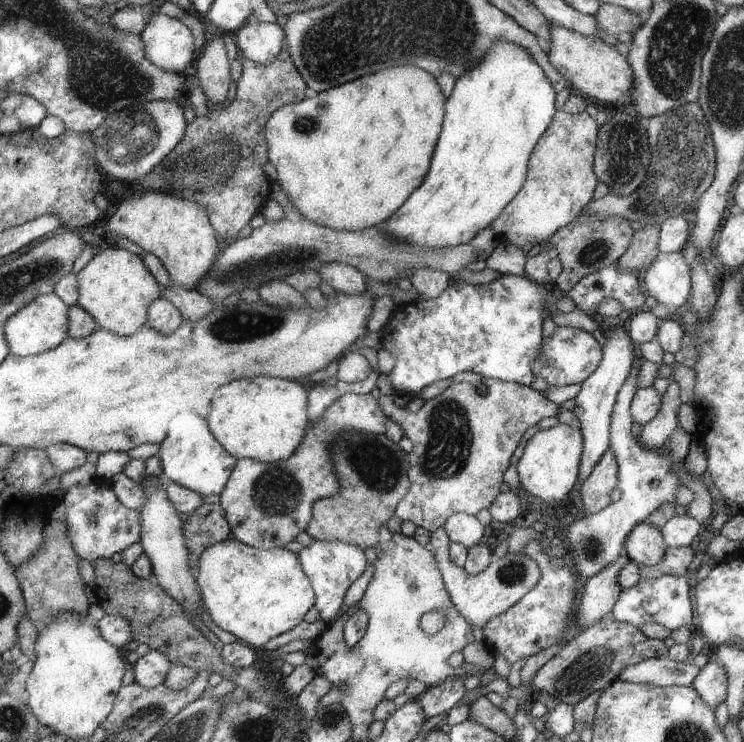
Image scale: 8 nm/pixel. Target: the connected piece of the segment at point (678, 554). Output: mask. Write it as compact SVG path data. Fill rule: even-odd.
M667 548L663 560L657 566L643 566L639 564L641 580L657 580L661 576L677 576L681 578L693 558L693 550L689 548Z

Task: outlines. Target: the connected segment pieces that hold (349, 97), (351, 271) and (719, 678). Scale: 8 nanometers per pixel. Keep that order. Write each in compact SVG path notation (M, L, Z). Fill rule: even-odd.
M397 66L397 68L387 68L381 70L377 74L371 76L363 76L357 78L353 82L335 86L331 90L319 92L311 98L303 98L303 102L295 102L291 106L283 106L279 110L275 110L271 114L271 118L267 120L265 126L265 140L267 140L267 158L271 160L271 166L275 168L275 178L277 184L283 188L289 206L293 208L297 218L305 218L307 222L313 222L321 228L329 228L329 230L337 230L337 232L361 232L361 230L369 230L369 228L377 228L379 224L383 224L385 220L389 220L401 206L403 202L407 202L407 198L423 184L429 166L431 166L431 158L433 158L433 150L435 144L439 140L441 128L443 128L443 118L445 118L445 96L441 86L437 84L435 76L413 68L413 66Z
M323 264L319 266L317 274L335 290L335 294L345 294L345 296L365 294L367 280L365 274L359 272L357 268L351 268L347 264Z
M709 660L699 670L699 674L693 678L691 688L703 698L703 702L717 708L727 698L727 672L725 672L725 668L719 662Z

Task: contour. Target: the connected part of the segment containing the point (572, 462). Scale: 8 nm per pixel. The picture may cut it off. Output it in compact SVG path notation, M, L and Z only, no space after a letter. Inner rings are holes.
M557 424L549 430L535 432L517 460L517 476L521 486L535 498L539 498L545 506L549 504L559 504L569 496L577 482L577 472L579 472L579 462L581 462L581 452L583 452L583 434L577 428L569 428L565 424Z

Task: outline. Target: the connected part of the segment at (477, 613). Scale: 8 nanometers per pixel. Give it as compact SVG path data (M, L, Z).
M443 528L431 532L431 540L427 544L427 548L435 554L435 560L439 562L439 572L441 572L441 580L443 586L447 588L447 594L451 598L451 602L455 604L455 608L459 610L459 614L473 626L483 630L485 624L501 614L505 614L517 600L521 600L541 578L537 564L527 558L523 552L513 552L513 554L505 554L501 560L493 558L493 562L481 572L481 574L467 574L463 568L455 566L451 562L449 556L449 536L445 534Z

